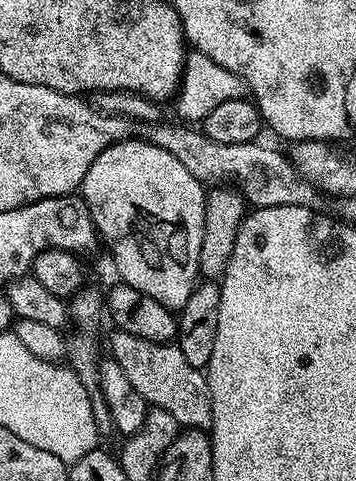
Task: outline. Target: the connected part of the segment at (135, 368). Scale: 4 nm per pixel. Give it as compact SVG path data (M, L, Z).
M115 331L110 340L109 355L124 369L124 374L136 386L147 405L168 410L183 429L209 429L212 422L212 398L203 369L192 366L178 349L177 343L157 344L136 338L127 332Z

